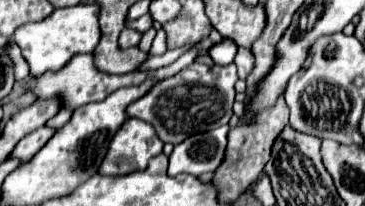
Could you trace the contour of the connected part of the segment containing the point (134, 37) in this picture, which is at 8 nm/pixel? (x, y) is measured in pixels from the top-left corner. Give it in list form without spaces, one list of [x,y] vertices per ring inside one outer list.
[[[125,28],[125,30],[121,32],[121,36],[119,36],[119,46],[123,46],[123,48],[137,46],[139,40],[141,40],[141,36],[143,36],[143,32],[133,30],[133,28]]]

